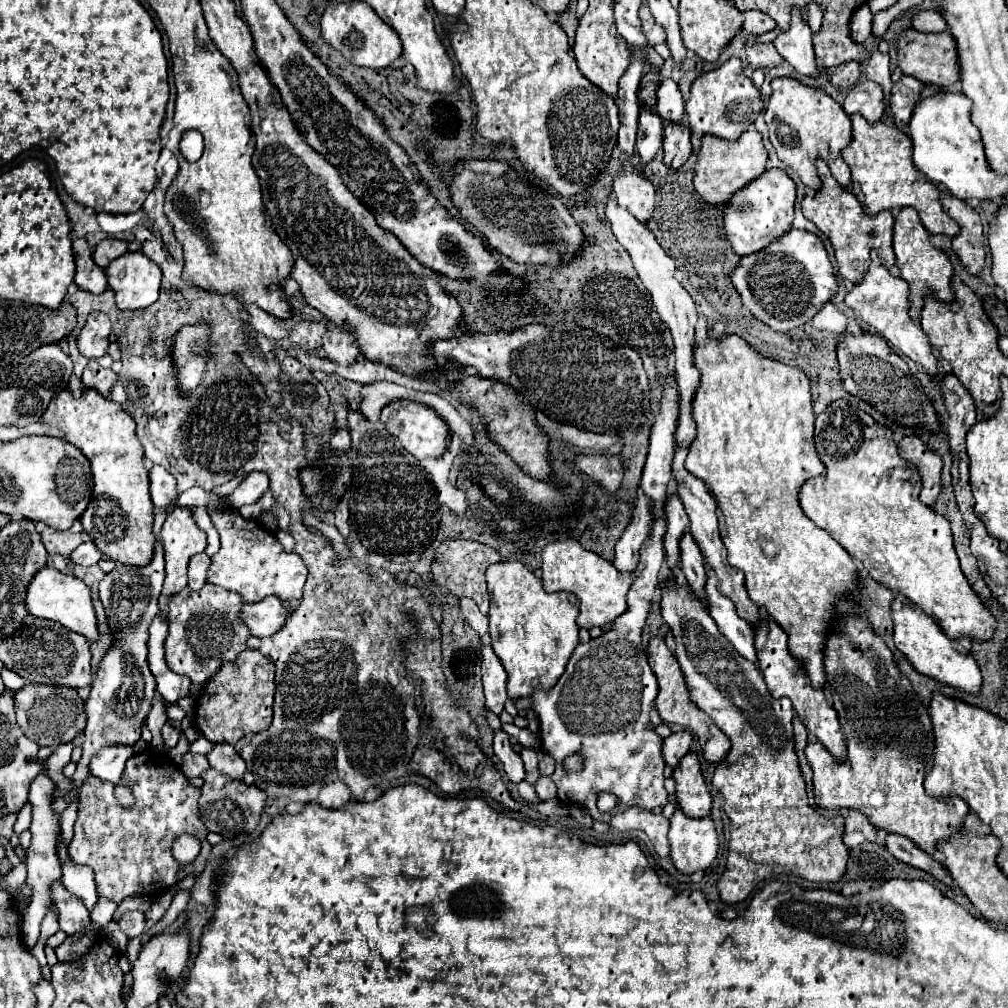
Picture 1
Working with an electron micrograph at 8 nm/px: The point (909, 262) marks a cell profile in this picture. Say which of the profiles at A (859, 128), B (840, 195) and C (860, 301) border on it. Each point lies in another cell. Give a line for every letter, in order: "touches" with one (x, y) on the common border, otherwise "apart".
A: touches (918, 217)
B: touches (892, 240)
C: touches (908, 298)

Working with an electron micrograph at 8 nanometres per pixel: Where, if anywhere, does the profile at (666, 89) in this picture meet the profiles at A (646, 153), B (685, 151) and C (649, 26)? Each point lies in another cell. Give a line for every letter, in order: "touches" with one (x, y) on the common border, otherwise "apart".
A: touches (659, 115)
B: touches (672, 122)
C: apart

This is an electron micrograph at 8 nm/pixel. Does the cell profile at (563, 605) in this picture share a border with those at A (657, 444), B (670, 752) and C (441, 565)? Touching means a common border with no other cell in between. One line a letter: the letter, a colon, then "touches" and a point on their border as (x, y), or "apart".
A: touches (560, 676)
B: apart
C: touches (486, 584)

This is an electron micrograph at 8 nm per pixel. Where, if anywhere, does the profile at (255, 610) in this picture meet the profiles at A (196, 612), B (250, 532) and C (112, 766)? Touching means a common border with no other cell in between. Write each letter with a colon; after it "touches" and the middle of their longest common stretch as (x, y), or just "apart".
A: touches (243, 621)
B: touches (267, 597)
C: apart

